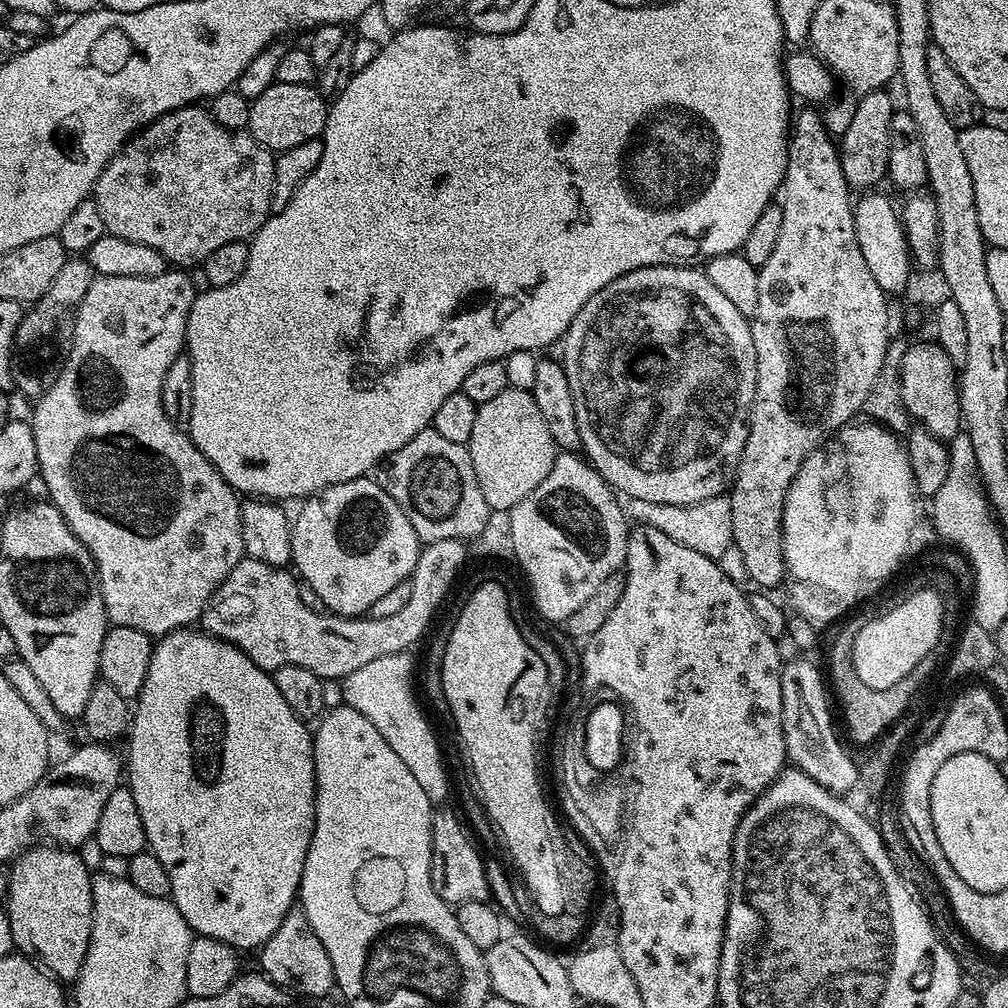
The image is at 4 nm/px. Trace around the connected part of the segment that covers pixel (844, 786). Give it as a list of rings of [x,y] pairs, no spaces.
[[[812,658],[789,660],[781,667],[782,678],[782,730],[788,751],[788,760],[814,782],[837,794],[848,794],[857,787],[860,770],[857,761],[840,745],[836,728],[832,725],[834,708],[826,687],[826,676]]]

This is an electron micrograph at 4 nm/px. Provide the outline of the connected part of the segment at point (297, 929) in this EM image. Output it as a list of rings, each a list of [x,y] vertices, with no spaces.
[[[303,911],[288,912],[286,918],[282,918],[282,926],[274,930],[272,937],[259,949],[258,955],[259,971],[289,993],[297,992],[300,996],[324,996],[328,991],[333,991],[336,979],[334,966],[330,966],[330,954],[326,954],[326,946],[322,946],[318,934],[314,934]]]

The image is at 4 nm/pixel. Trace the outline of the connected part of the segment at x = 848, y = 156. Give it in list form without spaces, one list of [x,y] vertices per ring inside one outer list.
[[[877,90],[868,92],[864,96],[859,97],[855,101],[852,117],[850,118],[850,126],[846,126],[843,136],[839,137],[838,147],[840,149],[840,165],[842,166],[842,174],[846,174],[846,182],[849,189],[864,188],[860,190],[872,190],[876,183],[882,181],[888,175],[888,155],[890,154],[890,122],[892,121],[892,113],[894,105],[892,100],[887,96],[887,91]]]

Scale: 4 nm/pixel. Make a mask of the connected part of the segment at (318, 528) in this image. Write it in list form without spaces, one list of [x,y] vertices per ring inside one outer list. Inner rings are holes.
[[[360,476],[350,482],[330,484],[322,491],[303,501],[300,513],[294,516],[292,526],[292,559],[299,579],[312,587],[327,611],[349,618],[360,618],[371,613],[372,604],[383,598],[394,586],[405,583],[411,577],[420,557],[422,541],[414,534],[410,518],[402,514],[402,506],[378,486],[375,479]]]

